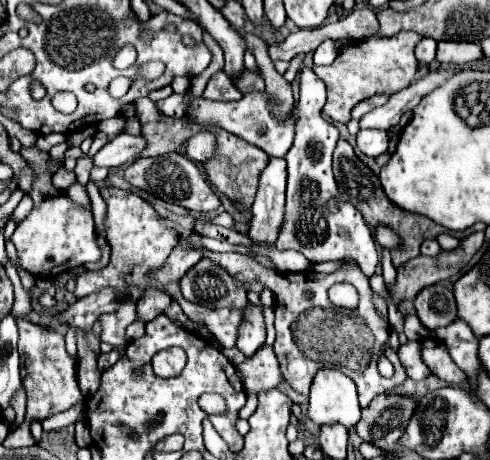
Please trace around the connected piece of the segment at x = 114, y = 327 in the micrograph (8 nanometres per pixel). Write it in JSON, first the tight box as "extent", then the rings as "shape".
{"extent":[99,304,135,348],"shape":[[[127,304],[121,312],[115,314],[101,314],[99,324],[101,324],[101,340],[111,344],[113,348],[123,348],[125,346],[125,328],[133,322],[135,310],[131,304]]]}

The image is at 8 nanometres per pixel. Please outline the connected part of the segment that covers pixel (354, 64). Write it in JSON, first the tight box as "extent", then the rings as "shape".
{"extent":[313,32,421,124],"shape":[[[399,32],[391,38],[367,38],[365,42],[353,44],[341,54],[337,54],[331,66],[313,66],[313,72],[325,82],[327,86],[327,104],[323,112],[341,124],[351,120],[351,110],[361,100],[375,96],[375,94],[395,94],[401,88],[407,88],[417,72],[417,58],[413,48],[421,36],[413,32]]]}

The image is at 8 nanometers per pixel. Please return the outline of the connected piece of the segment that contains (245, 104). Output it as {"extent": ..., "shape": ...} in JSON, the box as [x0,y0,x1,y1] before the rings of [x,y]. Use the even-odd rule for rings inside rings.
{"extent":[187,90,297,158],"shape":[[[267,90],[249,92],[243,96],[243,100],[237,100],[237,102],[213,102],[213,100],[205,100],[205,98],[193,98],[187,114],[191,118],[195,118],[199,124],[219,124],[227,132],[247,140],[249,144],[253,144],[253,146],[265,150],[269,156],[277,156],[277,158],[283,158],[287,154],[287,150],[291,148],[293,138],[295,138],[295,124],[297,124],[295,114],[289,112],[285,118],[275,116],[273,106],[271,106],[271,94]]]}

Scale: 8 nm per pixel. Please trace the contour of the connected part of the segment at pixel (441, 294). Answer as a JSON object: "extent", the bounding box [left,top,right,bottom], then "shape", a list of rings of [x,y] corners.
{"extent":[415,284,459,330],"shape":[[[441,284],[423,288],[415,298],[415,310],[427,330],[449,326],[459,318],[453,292]]]}

